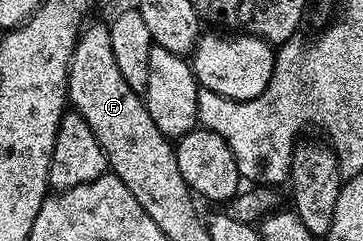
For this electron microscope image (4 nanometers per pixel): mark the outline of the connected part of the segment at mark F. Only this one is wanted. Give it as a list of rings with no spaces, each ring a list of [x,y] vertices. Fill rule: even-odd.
[[[106,25],[91,28],[89,26],[82,31],[80,40],[75,45],[75,55],[71,58],[67,89],[70,105],[72,102],[76,106],[74,109],[82,114],[83,119],[93,128],[97,140],[103,145],[108,167],[119,175],[119,179],[129,188],[129,192],[135,191],[133,164],[143,162],[135,162],[141,160],[135,158],[141,154],[133,152],[133,146],[139,146],[141,130],[158,130],[158,128],[147,111],[147,105],[140,91],[125,84],[125,76],[115,63],[111,47],[111,31]]]

